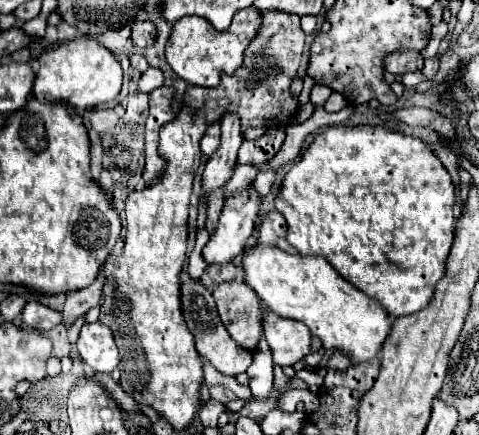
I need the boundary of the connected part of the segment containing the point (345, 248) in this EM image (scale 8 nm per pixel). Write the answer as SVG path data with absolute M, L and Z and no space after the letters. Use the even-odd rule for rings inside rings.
M336 125L330 127L322 133L316 135L316 139L312 141L312 145L302 153L302 159L298 163L292 165L292 169L286 173L280 191L274 199L276 211L280 211L286 219L286 241L300 253L300 255L320 255L324 257L348 283L352 283L356 289L360 289L362 293L366 293L368 297L376 299L382 309L392 317L402 317L402 315L412 315L418 313L420 309L424 309L430 303L430 297L434 297L434 289L436 283L444 277L446 273L446 259L454 241L454 185L452 179L448 175L448 171L444 169L444 165L440 163L440 159L434 155L434 151L420 139L398 133L398 131L386 131L384 127L372 127L372 125L356 125L356 127L344 127L344 125Z

